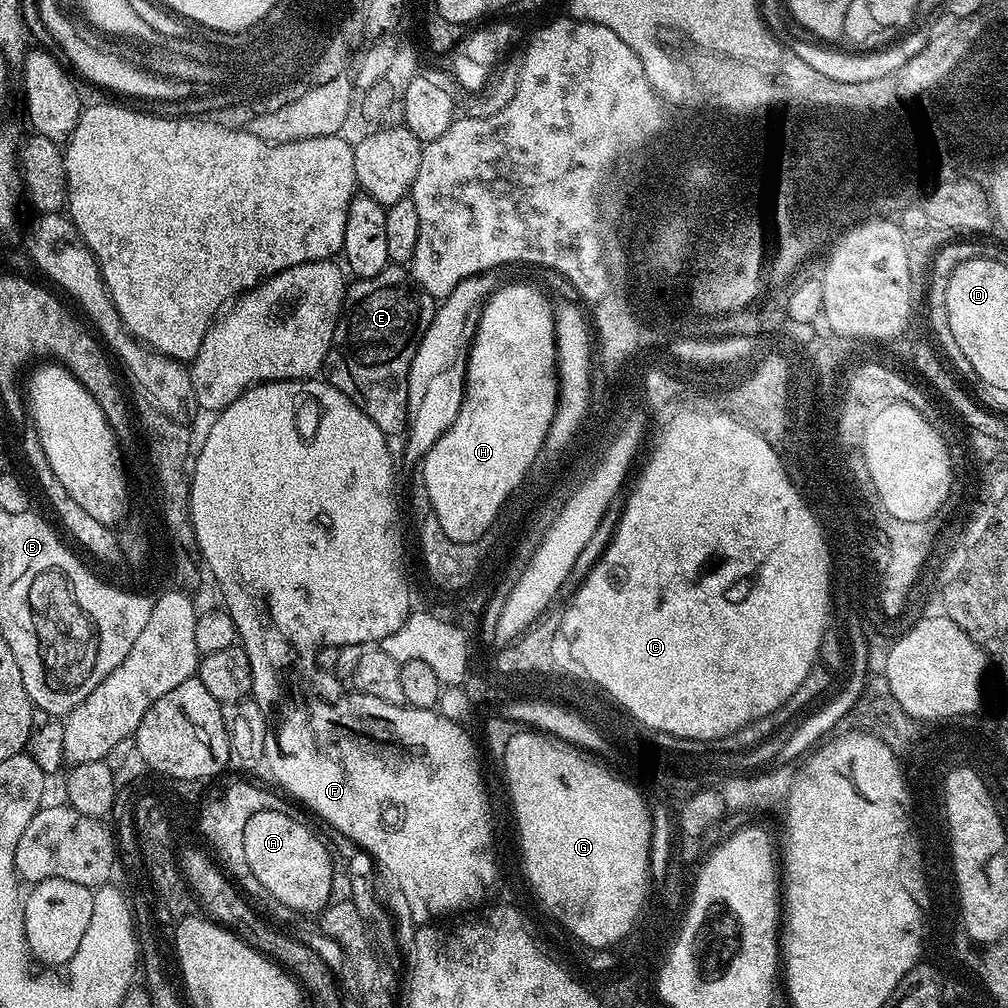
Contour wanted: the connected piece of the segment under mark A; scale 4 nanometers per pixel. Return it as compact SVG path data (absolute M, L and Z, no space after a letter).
M275 807L262 810L251 816L244 827L242 842L246 861L263 891L269 892L282 907L292 912L320 914L334 896L332 856L327 846L302 821L276 811Z

